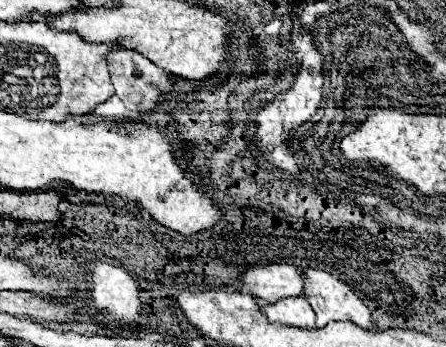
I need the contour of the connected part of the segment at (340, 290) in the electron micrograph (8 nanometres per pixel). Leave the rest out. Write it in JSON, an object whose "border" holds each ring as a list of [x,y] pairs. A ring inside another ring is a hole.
{"border":[[[301,268],[305,274],[307,300],[317,314],[317,328],[327,326],[329,322],[349,320],[361,328],[377,330],[369,308],[359,296],[355,296],[347,284],[337,280],[325,270],[319,268]]]}

